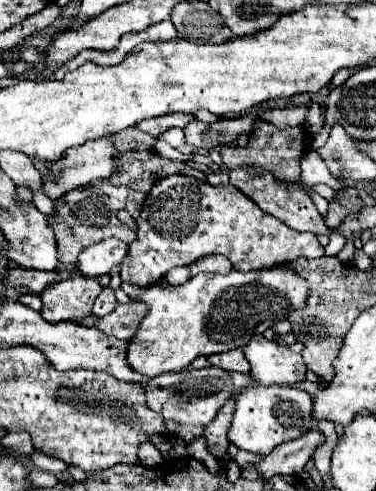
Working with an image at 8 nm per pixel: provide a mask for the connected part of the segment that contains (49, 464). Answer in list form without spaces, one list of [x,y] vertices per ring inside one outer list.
[[[39,451],[33,453],[33,465],[39,467],[39,469],[45,469],[45,471],[51,471],[51,473],[55,473],[55,475],[61,473],[61,471],[65,471],[65,467],[67,467],[63,461],[53,459],[53,457],[47,457],[47,455],[39,453]]]

